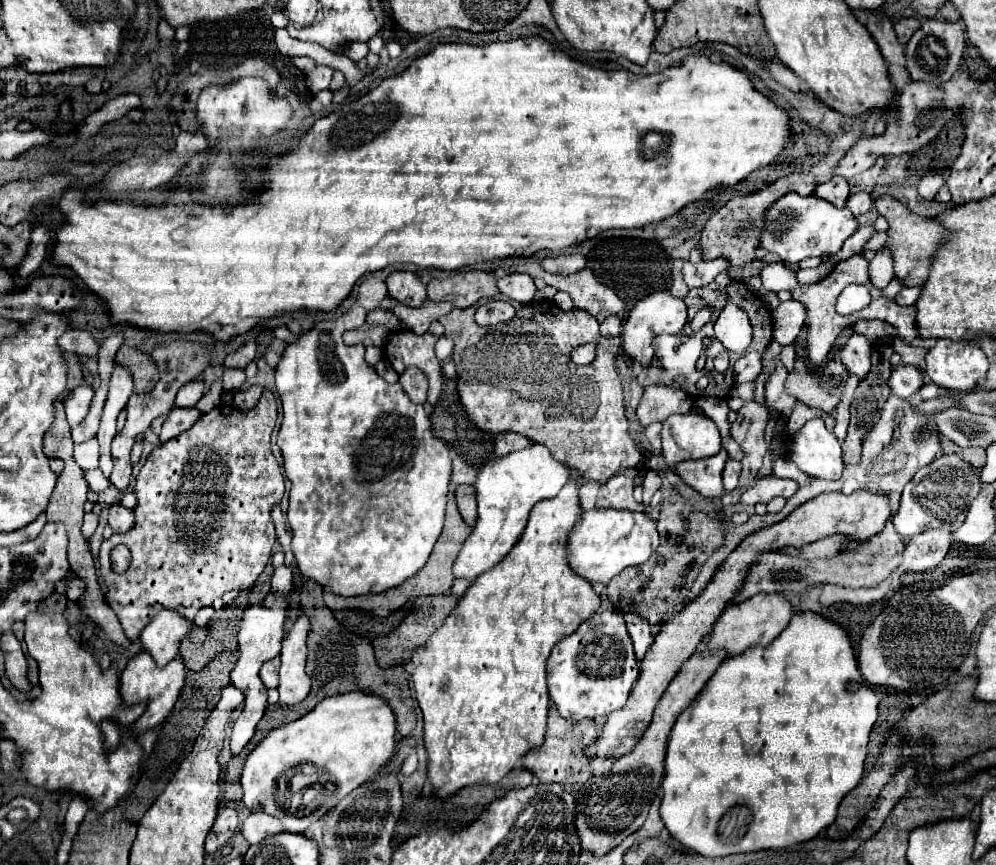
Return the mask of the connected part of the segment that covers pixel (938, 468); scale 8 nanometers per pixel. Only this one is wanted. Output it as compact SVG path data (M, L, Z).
M944 454L936 458L930 466L924 466L916 472L916 476L908 482L902 494L902 502L898 514L892 518L894 528L902 536L916 536L928 528L956 530L966 520L968 508L972 500L980 492L980 478L972 470L972 466L956 454Z

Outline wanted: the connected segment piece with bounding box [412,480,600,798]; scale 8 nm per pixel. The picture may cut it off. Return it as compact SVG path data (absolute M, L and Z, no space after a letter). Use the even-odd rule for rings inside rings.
M570 480L562 488L562 492L558 496L538 502L530 512L530 520L528 520L528 526L526 526L522 538L518 540L518 544L514 544L510 554L498 566L486 570L486 574L480 574L478 580L474 580L474 584L468 588L468 592L460 598L456 610L452 610L452 614L444 620L444 624L412 656L412 664L416 668L414 674L412 674L412 682L414 682L416 698L418 698L422 716L424 716L424 746L426 746L426 754L428 754L428 772L426 772L426 776L428 776L428 780L430 780L430 784L434 788L434 794L438 798L448 798L448 796L456 794L458 790L462 790L466 786L500 782L516 766L516 762L528 750L532 750L532 746L542 744L542 738L544 738L544 732L546 732L546 714L548 714L546 660L550 656L550 650L556 646L556 642L560 642L562 638L572 634L586 618L594 616L598 612L598 608L600 608L600 596L596 596L590 582L576 576L570 570L570 566L566 564L566 540L568 540L568 534L574 528L576 520L582 516L582 508L580 508L580 502L578 502L578 490L580 490L580 484L576 480ZM444 678L448 678L448 686L442 690L440 684L442 684Z

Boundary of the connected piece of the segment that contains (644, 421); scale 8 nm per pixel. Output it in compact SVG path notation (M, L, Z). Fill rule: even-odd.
M648 386L638 404L636 416L640 426L650 426L652 422L664 422L670 414L686 414L692 410L692 398L684 390L674 390L668 386Z

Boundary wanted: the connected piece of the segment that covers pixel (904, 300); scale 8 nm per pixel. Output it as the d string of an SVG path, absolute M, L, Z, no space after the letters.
M904 288L898 296L896 296L896 302L898 302L898 306L910 306L910 304L914 304L916 300L918 300L918 294L920 294L920 290L922 288Z

